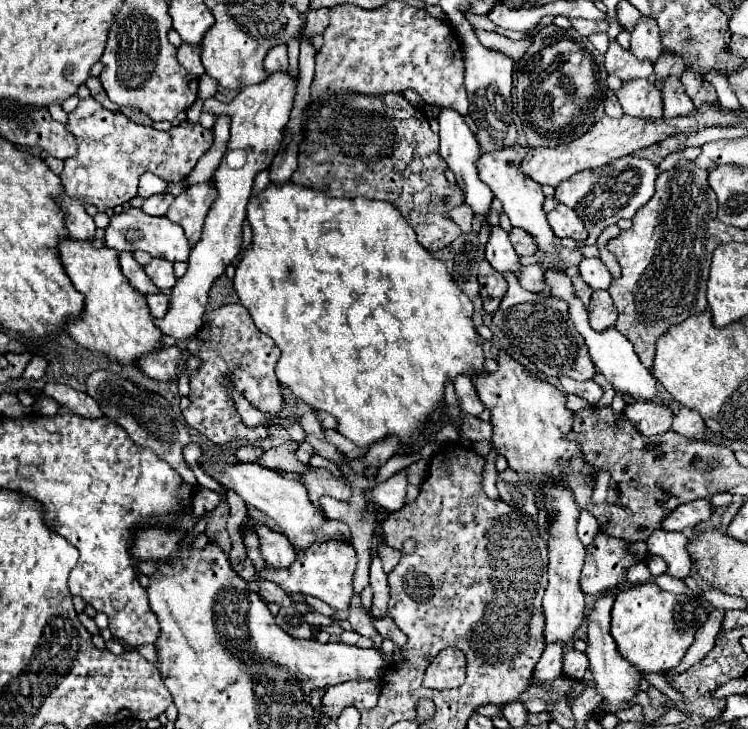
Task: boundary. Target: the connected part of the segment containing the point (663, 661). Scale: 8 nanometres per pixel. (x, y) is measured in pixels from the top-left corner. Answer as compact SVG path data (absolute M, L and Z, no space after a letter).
M655 583L621 589L611 611L611 635L617 651L641 673L663 673L677 667L691 647L697 629L707 621L707 613L693 597L659 589Z

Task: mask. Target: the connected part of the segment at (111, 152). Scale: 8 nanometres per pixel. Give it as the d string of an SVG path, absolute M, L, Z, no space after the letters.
M93 97L81 99L77 109L67 115L67 131L77 141L79 155L65 159L65 169L59 175L63 183L63 199L59 207L65 211L65 227L73 239L95 239L95 223L83 209L83 201L93 203L99 211L125 205L137 195L137 181L145 171L155 173L167 183L183 181L199 157L213 145L213 131L199 123L181 121L169 131L139 127L121 113L113 113Z

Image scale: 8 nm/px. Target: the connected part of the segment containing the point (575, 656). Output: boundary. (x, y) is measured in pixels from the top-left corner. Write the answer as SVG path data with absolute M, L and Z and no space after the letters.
M569 649L563 655L563 673L571 679L583 679L585 671L589 667L589 659L583 651L577 649Z

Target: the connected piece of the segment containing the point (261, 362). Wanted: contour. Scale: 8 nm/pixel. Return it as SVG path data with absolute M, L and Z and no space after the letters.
M223 305L207 313L205 323L189 343L189 355L201 361L201 367L189 373L191 393L189 407L183 409L183 417L189 427L197 429L215 445L255 445L257 441L267 439L271 433L271 423L259 427L247 427L231 401L231 391L239 391L255 409L269 417L279 417L285 407L285 399L281 395L281 385L275 375L275 365L279 361L279 349L273 339L257 331L249 311L241 305Z

